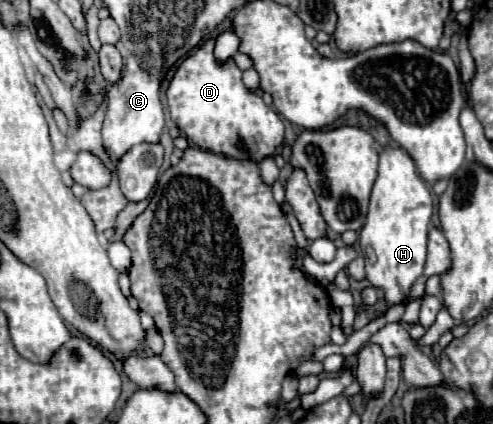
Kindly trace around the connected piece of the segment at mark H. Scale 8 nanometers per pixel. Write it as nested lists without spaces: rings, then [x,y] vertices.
[[[395,144],[387,146],[379,154],[379,176],[371,192],[365,226],[359,234],[367,280],[383,290],[387,306],[405,302],[409,298],[409,288],[425,268],[431,212],[431,192],[425,180],[417,174],[411,156]]]

